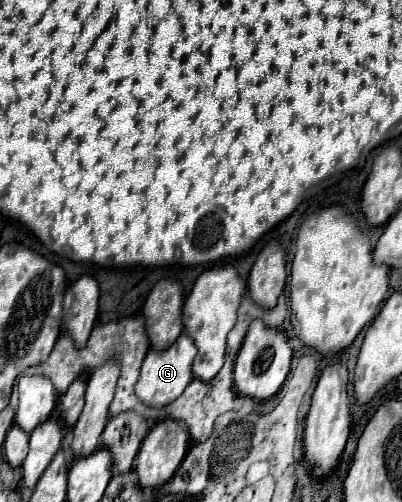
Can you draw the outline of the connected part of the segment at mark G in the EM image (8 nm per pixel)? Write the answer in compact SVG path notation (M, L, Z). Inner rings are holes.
M182 332L180 338L168 350L164 350L164 352L150 350L148 356L144 358L142 372L140 372L140 378L136 382L138 400L150 408L164 408L170 402L174 402L194 378L192 376L192 358L194 356L196 356L196 346L186 332Z

